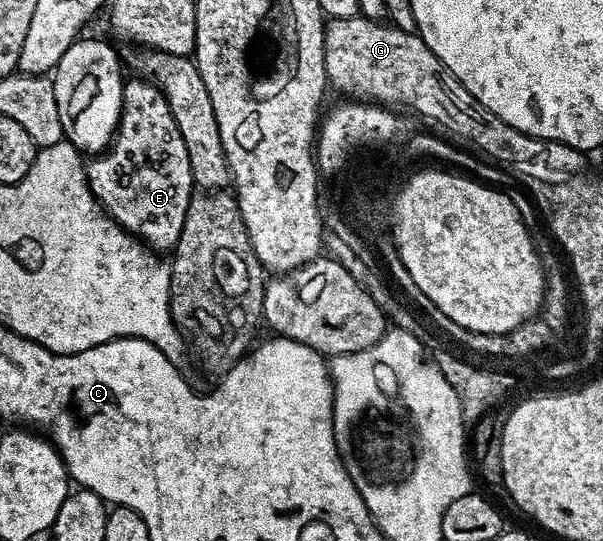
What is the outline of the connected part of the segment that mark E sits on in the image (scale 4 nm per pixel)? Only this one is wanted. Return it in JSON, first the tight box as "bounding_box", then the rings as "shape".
{"bounding_box":[87,79,194,251],"shape":[[[132,79],[124,82],[124,106],[112,144],[87,162],[88,185],[96,200],[104,206],[104,212],[113,217],[127,233],[139,239],[153,251],[175,250],[186,213],[194,196],[194,182],[190,171],[190,155],[186,152],[186,139],[170,115],[170,103],[158,86],[147,79]]]}

